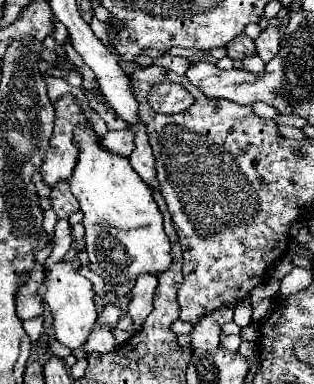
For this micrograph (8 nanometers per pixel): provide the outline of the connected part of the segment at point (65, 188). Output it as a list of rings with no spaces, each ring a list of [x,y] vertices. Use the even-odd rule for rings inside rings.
[[[59,181],[55,191],[51,191],[51,207],[59,215],[59,219],[67,219],[75,211],[79,211],[79,201],[69,191],[69,181]]]

